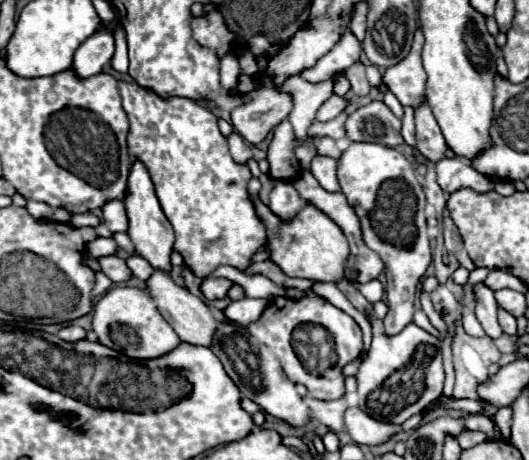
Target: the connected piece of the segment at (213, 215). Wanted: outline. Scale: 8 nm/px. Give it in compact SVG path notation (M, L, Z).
M119 82L119 92L123 110L129 116L129 156L145 164L161 208L175 230L175 250L183 256L185 264L201 278L209 277L221 264L235 268L249 266L251 256L265 244L265 226L257 218L247 194L251 172L247 164L237 164L231 158L227 138L217 128L215 114L191 98L163 98L153 90L143 90L137 82Z

